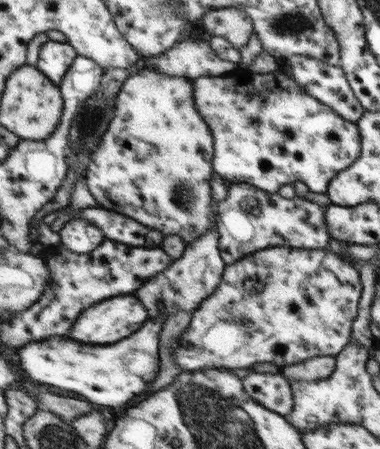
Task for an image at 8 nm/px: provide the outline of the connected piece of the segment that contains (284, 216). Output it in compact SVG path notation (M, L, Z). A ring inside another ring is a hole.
M231 183L226 198L215 206L217 249L225 265L267 247L322 250L330 240L324 229L324 208L302 198L282 198L279 194L268 194L247 183Z

